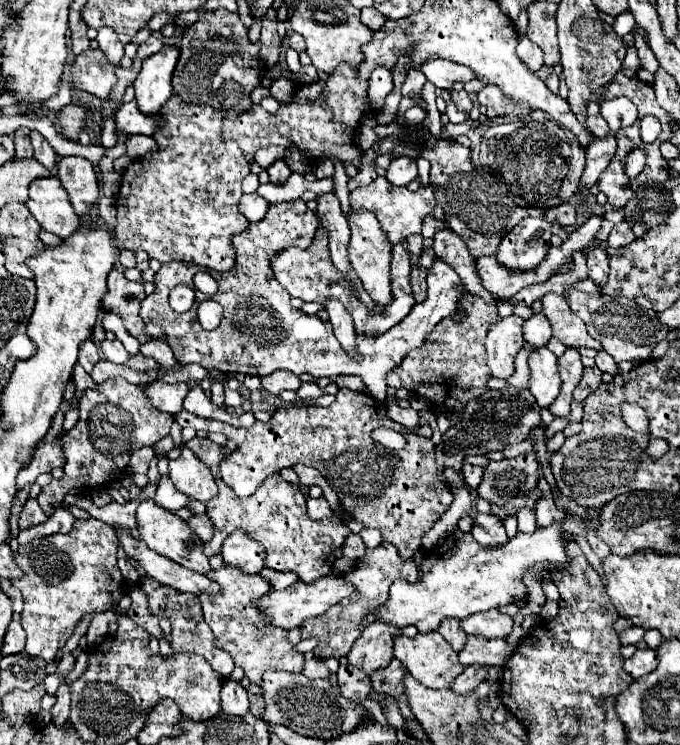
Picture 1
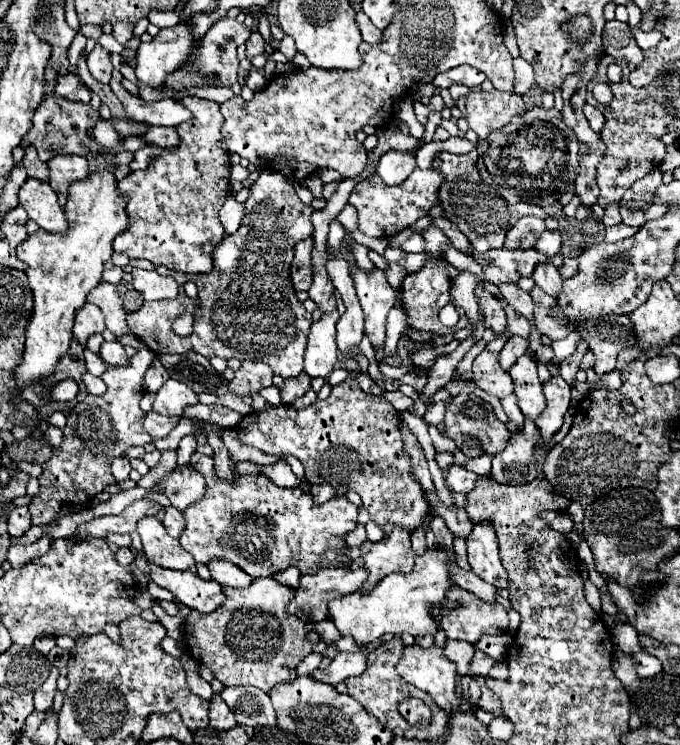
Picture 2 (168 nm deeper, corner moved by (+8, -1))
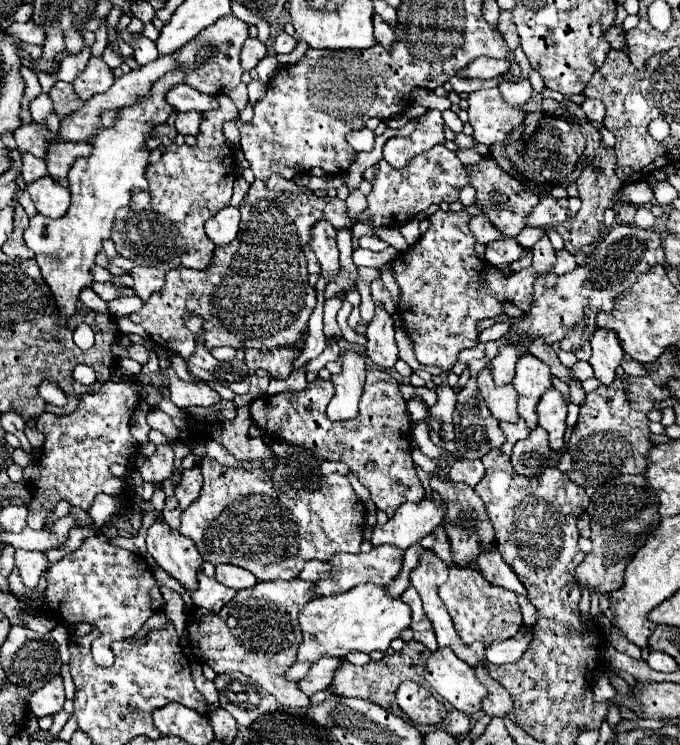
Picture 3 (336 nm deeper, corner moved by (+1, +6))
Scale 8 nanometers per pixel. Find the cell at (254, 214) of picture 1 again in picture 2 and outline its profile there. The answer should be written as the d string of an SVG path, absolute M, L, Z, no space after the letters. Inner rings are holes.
M229 197L225 201L225 205L219 211L219 221L221 221L223 229L225 229L225 237L233 235L239 229L241 219L243 219L243 211L245 211L245 207L241 203L237 203L233 197Z

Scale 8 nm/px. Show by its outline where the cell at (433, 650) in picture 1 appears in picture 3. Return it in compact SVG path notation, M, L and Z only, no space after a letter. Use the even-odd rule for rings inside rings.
M440 648L430 654L424 666L424 680L444 696L456 710L468 716L482 708L482 698L486 690L478 684L472 668L462 662L452 648Z

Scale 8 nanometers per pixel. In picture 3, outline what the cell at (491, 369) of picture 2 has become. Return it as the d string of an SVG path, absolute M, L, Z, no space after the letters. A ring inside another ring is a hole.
M486 362L486 366L478 374L478 388L480 394L484 396L488 408L498 420L508 420L516 422L518 420L518 410L516 410L516 390L512 384L496 386L492 380L492 364Z

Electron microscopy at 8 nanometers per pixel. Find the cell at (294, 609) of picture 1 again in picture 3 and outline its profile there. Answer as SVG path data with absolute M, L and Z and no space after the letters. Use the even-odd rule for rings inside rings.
M378 546L372 548L368 554L336 554L328 560L330 564L330 576L324 580L318 580L314 584L314 592L316 596L330 596L330 594L340 594L340 592L348 592L350 588L362 584L362 582L376 582L376 584L392 584L394 578L400 574L402 568L402 556L400 552L396 552L390 546Z

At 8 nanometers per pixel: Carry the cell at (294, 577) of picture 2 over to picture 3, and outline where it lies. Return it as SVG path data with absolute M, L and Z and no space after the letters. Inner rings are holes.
M308 560L300 572L300 578L310 582L316 582L324 576L328 576L328 562L320 562L320 560Z

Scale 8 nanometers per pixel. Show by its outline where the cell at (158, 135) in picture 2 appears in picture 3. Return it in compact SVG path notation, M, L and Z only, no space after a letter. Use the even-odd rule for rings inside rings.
M178 112L176 116L176 130L178 134L198 134L198 126L200 126L200 112Z

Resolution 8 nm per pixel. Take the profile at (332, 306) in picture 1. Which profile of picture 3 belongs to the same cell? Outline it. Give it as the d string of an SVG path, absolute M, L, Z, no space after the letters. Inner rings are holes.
M320 222L316 224L316 228L312 230L312 240L310 246L320 262L320 276L326 278L326 282L332 282L338 272L340 272L340 264L338 264L338 248L336 248L336 230L330 222Z

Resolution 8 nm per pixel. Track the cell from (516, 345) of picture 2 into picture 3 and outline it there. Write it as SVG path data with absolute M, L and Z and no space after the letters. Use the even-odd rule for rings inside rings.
M514 344L500 346L500 354L492 360L492 374L496 384L508 384L514 378L518 356L520 356L520 350Z

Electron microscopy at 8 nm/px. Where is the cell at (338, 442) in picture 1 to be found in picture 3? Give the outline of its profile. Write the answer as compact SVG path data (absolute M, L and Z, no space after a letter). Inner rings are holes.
M368 368L364 384L364 414L354 420L332 422L326 416L326 406L334 396L330 380L314 380L308 390L282 392L276 396L260 396L250 404L254 424L264 430L272 440L284 440L292 446L312 452L318 462L336 460L344 462L360 482L370 490L372 502L378 510L394 516L394 510L404 502L420 502L426 498L426 490L416 474L410 444L412 444L412 422L406 410L406 400L400 394L398 380L388 370ZM366 462L374 462L374 470L366 470Z

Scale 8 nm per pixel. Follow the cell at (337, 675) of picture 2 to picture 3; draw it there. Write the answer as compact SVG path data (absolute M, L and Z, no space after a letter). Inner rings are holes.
M320 658L318 662L312 664L310 672L306 674L306 678L302 678L298 682L300 690L306 696L312 696L318 690L328 688L328 684L334 680L334 674L340 668L340 664L342 664L342 658Z

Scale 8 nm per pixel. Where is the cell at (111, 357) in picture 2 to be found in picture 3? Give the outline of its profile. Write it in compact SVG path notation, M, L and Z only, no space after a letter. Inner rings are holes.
M130 344L128 348L128 358L140 362L140 364L146 364L148 362L148 352L144 350L144 346L138 346L138 344Z

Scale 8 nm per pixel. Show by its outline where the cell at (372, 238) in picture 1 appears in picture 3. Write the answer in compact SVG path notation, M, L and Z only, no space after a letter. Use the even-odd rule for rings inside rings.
M376 304L376 314L368 324L366 338L368 338L366 356L382 368L394 368L398 360L398 348L394 340L394 322L390 312L382 304Z

